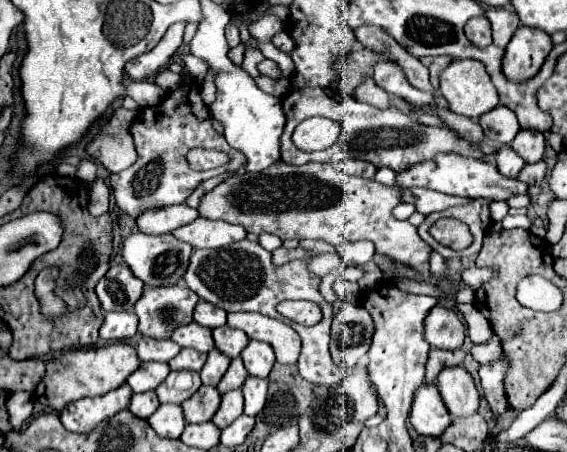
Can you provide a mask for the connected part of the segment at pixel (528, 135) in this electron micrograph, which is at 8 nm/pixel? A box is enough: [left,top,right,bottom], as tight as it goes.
[511,129,545,163]

